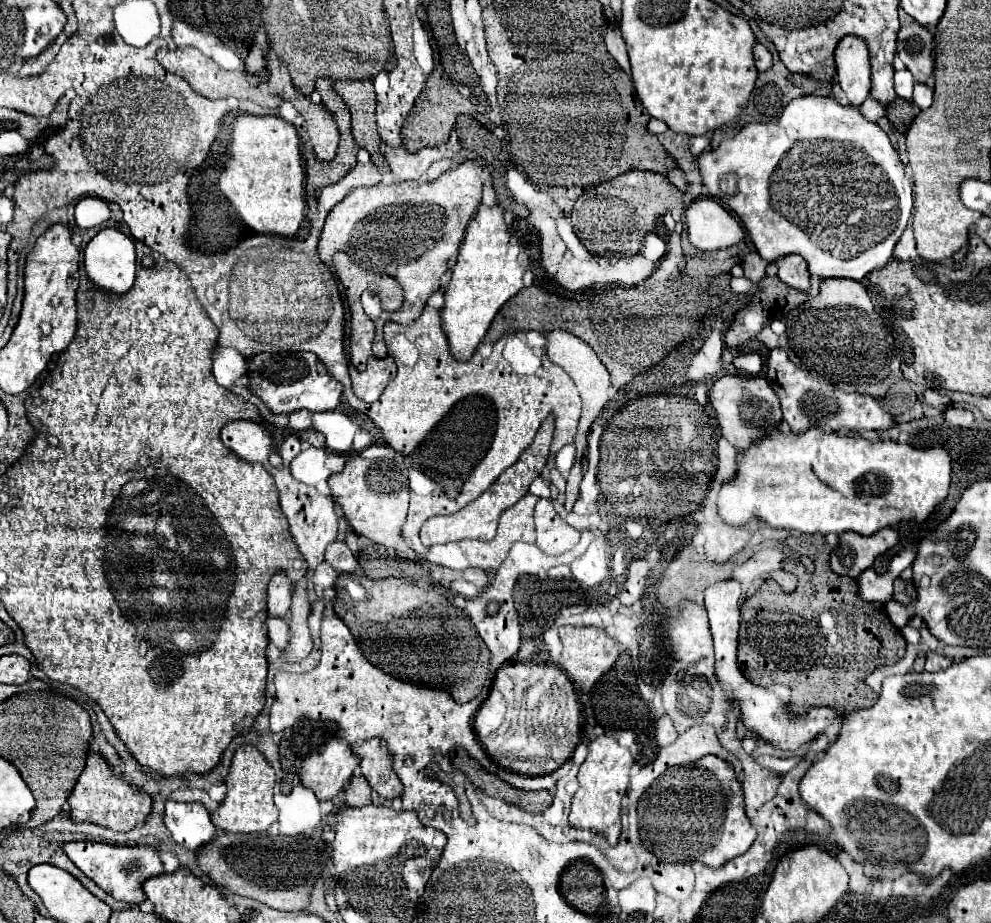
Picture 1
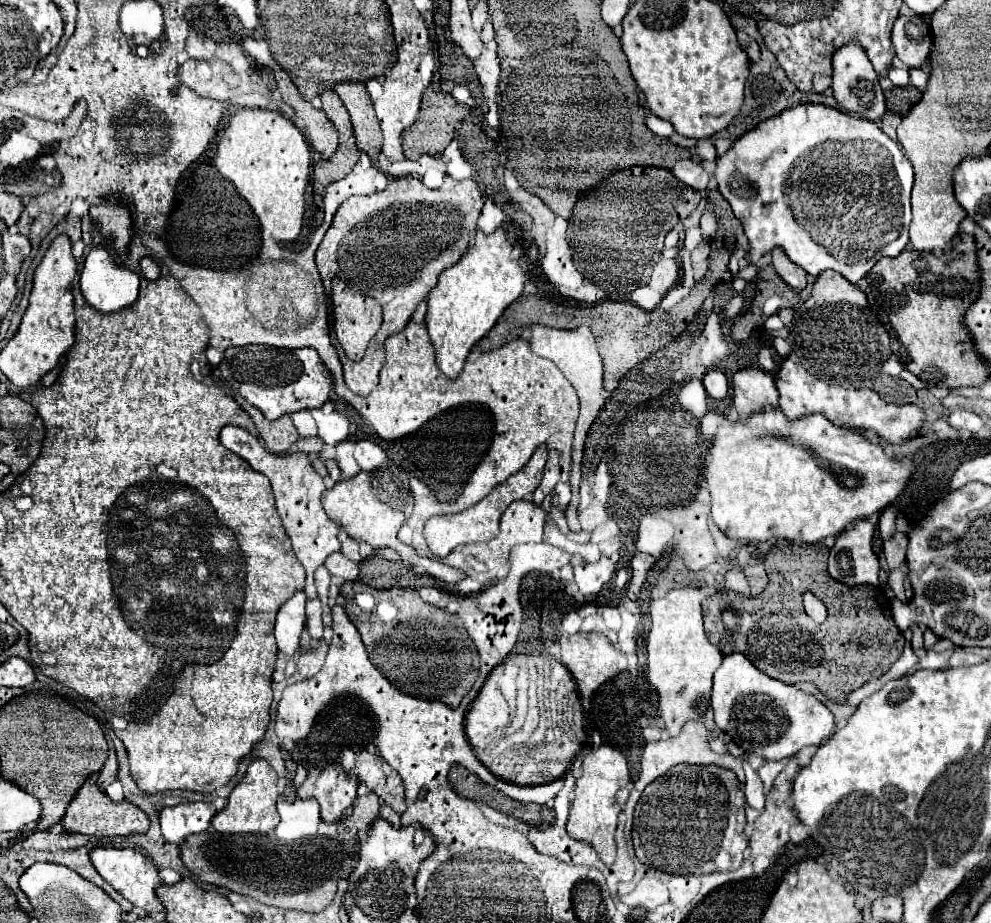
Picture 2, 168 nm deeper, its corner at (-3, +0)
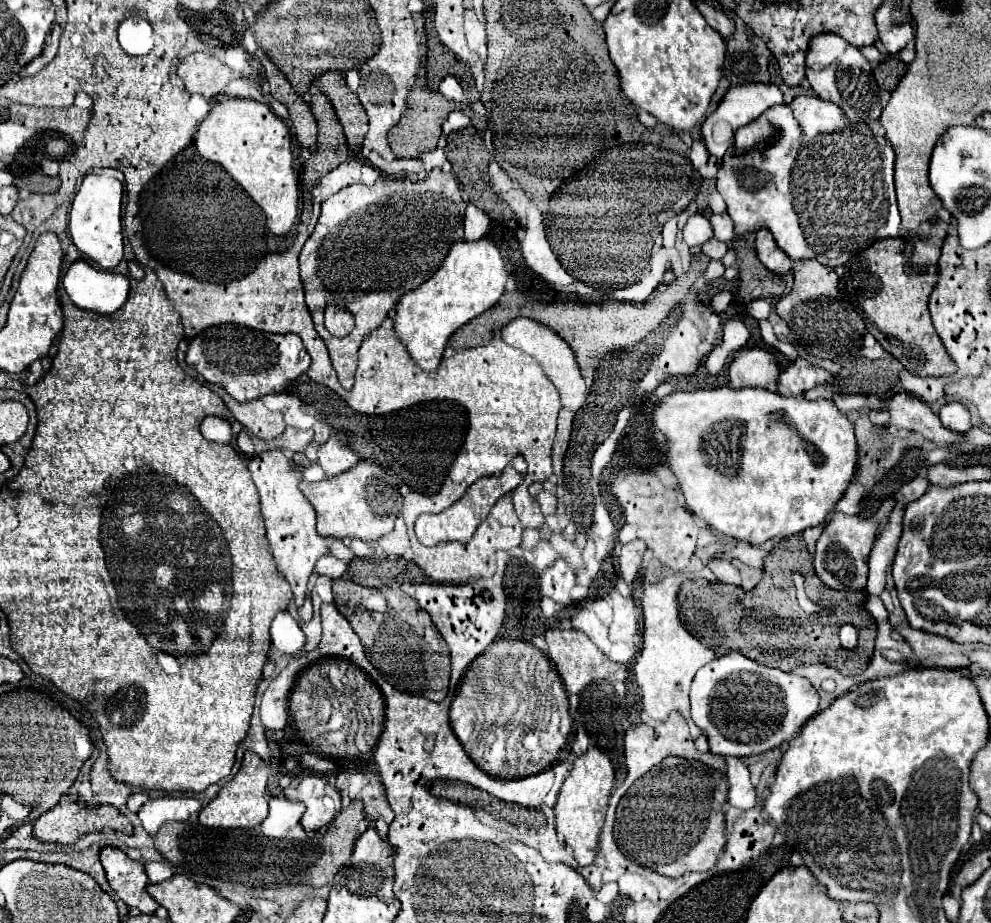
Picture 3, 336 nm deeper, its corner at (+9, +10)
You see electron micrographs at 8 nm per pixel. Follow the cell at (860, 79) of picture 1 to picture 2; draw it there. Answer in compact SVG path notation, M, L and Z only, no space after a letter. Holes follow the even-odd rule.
M846 44L840 50L836 50L836 54L832 58L832 66L834 66L832 92L834 92L834 98L840 104L840 108L846 112L860 114L860 118L880 122L886 114L884 92L878 84L878 74L874 72L874 66L868 60L868 56L864 54L864 50L860 50L860 46L856 46L856 44Z

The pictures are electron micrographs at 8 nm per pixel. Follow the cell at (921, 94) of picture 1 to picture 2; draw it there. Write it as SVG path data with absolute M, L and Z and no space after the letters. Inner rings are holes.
M912 68L910 70L910 84L916 86L918 90L926 90L926 80L928 80L928 74L922 70L922 68Z

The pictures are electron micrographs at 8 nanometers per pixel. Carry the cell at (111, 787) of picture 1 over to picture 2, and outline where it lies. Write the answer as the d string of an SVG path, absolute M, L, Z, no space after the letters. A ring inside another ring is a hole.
M90 780L78 790L76 798L70 802L64 818L62 818L62 828L68 834L90 834L90 836L128 836L128 834L144 834L148 832L150 820L146 814L138 808L132 806L130 802L122 800L118 804L110 802L110 798L104 794L104 790L98 784L92 784Z

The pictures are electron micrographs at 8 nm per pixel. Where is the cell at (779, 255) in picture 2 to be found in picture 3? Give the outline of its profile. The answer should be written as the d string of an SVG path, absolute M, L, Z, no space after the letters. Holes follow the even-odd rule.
M762 228L756 232L756 240L754 240L754 248L756 248L756 254L760 258L760 262L772 270L774 274L778 276L786 276L792 268L792 260L778 248L778 244L774 242L774 236Z

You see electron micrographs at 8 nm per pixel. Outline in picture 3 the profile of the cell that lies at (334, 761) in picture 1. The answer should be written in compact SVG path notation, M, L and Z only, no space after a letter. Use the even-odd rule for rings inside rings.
M300 774L294 776L290 786L284 790L284 796L288 800L300 800L306 804L306 812L300 820L300 824L304 826L306 832L316 832L320 830L324 824L328 824L338 812L340 812L340 792L336 792L336 788L332 784L328 784L328 778L324 774Z

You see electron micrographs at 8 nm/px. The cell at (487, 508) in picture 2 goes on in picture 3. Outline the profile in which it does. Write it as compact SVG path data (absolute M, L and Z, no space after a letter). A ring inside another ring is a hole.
M516 456L500 474L494 474L494 476L488 476L488 478L480 478L476 480L468 490L466 494L456 500L448 510L440 512L440 514L420 514L418 520L416 520L416 538L424 544L424 546L436 546L440 542L450 542L450 540L456 540L456 542L468 542L476 528L480 526L480 522L488 516L490 508L496 504L496 500L508 492L512 492L526 476L526 460L522 456Z

